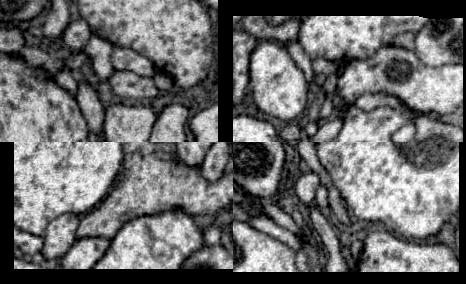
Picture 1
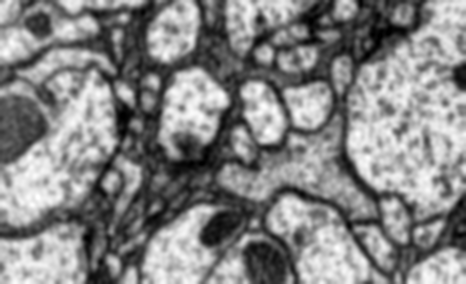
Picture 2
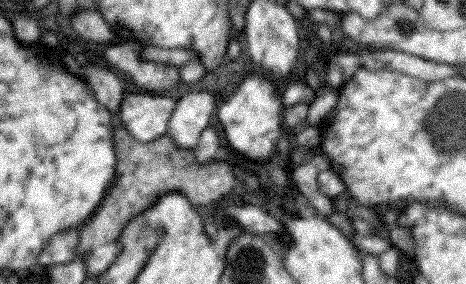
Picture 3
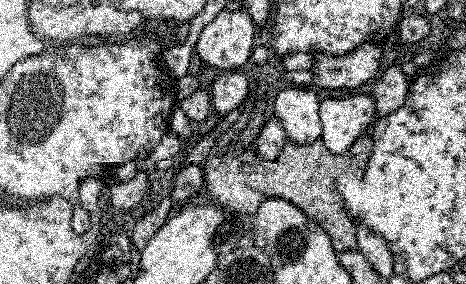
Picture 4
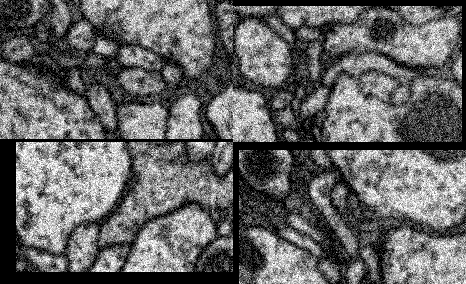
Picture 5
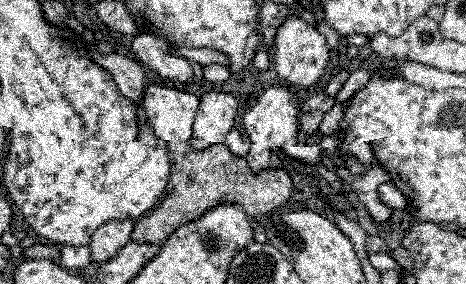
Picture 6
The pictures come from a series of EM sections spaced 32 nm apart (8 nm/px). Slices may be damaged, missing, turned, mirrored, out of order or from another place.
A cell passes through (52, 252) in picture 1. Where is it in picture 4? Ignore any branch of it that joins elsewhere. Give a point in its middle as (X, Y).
(373, 247)

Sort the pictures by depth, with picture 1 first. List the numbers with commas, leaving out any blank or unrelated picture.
1, 5, 2, 3, 6, 4

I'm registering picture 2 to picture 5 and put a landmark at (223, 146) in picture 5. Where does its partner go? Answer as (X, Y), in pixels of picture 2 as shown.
(244, 144)

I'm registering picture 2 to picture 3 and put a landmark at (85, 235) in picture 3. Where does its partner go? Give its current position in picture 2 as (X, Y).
(370, 202)

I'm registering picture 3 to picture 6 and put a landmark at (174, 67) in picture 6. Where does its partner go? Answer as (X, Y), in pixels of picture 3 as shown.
(152, 71)

